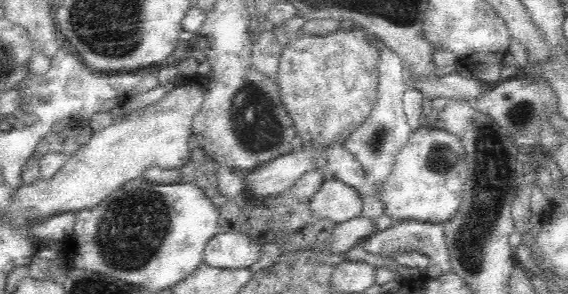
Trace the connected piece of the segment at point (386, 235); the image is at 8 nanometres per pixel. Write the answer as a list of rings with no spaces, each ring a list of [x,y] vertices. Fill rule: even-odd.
[[[399,221],[387,230],[362,238],[359,244],[367,253],[387,259],[413,252],[427,256],[430,264],[447,264],[448,249],[442,223]]]

